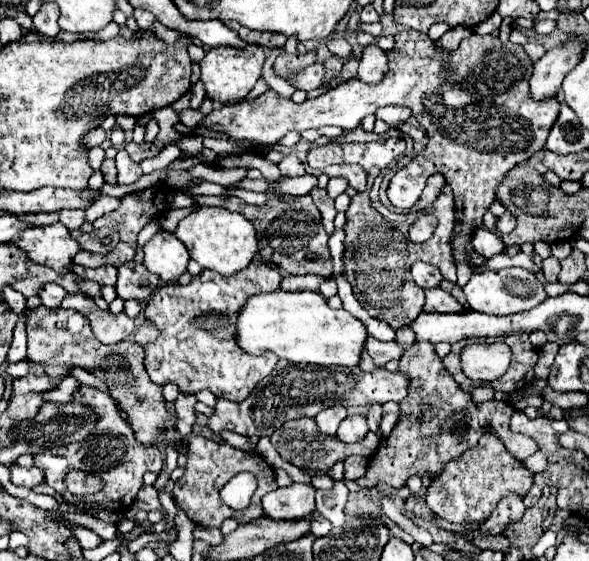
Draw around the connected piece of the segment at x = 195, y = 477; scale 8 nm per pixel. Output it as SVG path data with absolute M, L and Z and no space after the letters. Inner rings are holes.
M186 432L184 436L186 436L186 442L188 442L188 464L186 464L184 476L176 480L172 496L174 496L176 504L188 514L188 518L194 520L200 526L220 528L226 518L236 518L238 522L244 522L244 520L254 520L256 516L260 516L262 514L260 512L262 496L278 488L278 484L274 480L274 470L266 464L266 460L260 454L244 452L244 450L232 448L230 444L220 444L220 442L214 442L214 440L206 440L202 436L194 436L194 432ZM244 470L252 472L258 480L258 488L252 496L252 504L250 504L246 514L244 514L244 510L228 508L226 504L222 504L222 500L218 496L218 488L222 488L222 484L226 484L230 478L234 478L238 472L244 472Z

